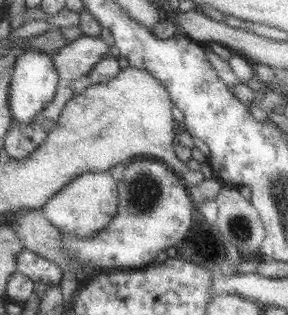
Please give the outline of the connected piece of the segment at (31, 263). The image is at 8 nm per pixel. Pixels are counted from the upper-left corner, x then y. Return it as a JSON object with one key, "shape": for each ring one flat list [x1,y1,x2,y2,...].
{"shape":[[26,249,19,254,19,271,35,283,42,281,44,284,58,285,64,280,65,270,57,262]]}

